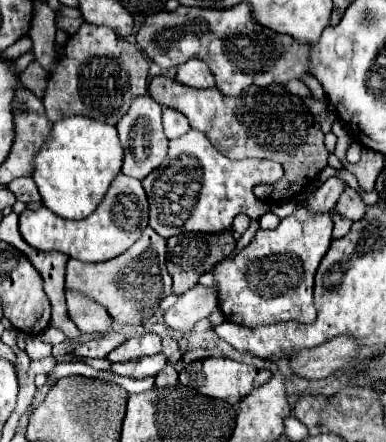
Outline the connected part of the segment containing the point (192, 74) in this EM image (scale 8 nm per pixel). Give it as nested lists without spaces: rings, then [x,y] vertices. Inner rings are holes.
[[[189,59],[187,63],[179,65],[175,79],[179,83],[183,83],[183,85],[197,87],[197,89],[205,89],[205,87],[213,87],[215,85],[215,79],[213,79],[209,67],[203,61],[199,61],[199,59]]]

